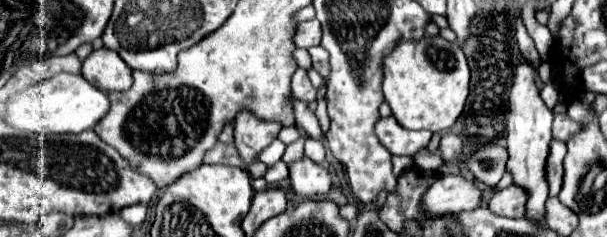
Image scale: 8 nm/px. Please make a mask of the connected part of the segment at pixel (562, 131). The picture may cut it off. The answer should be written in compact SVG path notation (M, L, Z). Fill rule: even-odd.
M556 115L554 117L554 125L552 125L552 137L560 139L560 141L568 141L568 137L572 133L576 133L578 129L580 129L580 125L570 121L568 115Z

